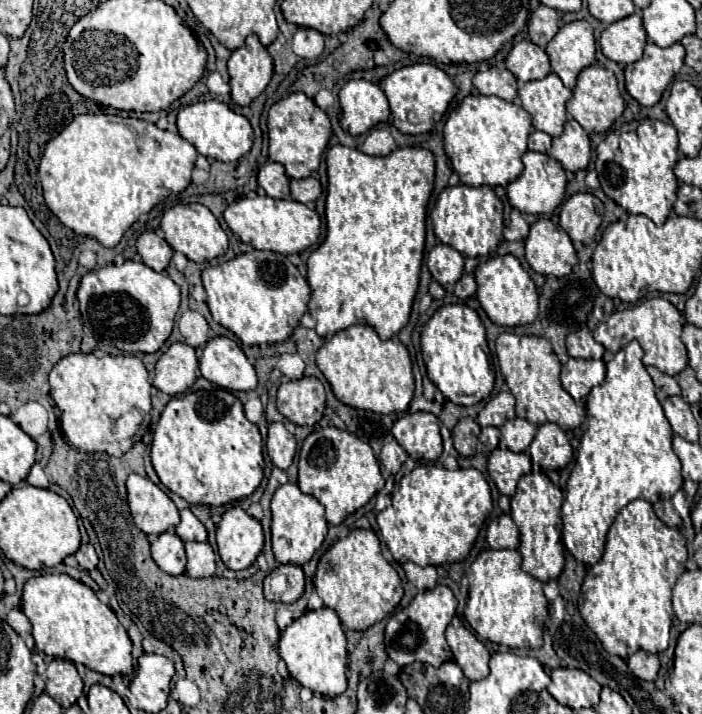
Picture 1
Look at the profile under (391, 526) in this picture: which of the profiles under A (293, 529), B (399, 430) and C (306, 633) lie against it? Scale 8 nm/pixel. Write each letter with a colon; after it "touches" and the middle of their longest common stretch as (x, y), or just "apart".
A: apart
B: touches (428, 461)
C: apart

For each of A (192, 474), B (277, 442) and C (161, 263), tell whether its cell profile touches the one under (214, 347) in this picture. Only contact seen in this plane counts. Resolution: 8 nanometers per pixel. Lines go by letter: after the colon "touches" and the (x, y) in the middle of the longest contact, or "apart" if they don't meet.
A: touches (224, 388)
B: apart
C: apart

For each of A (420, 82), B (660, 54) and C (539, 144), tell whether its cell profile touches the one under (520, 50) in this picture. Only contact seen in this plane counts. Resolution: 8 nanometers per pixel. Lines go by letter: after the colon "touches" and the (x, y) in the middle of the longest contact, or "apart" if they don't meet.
A: apart
B: apart
C: apart

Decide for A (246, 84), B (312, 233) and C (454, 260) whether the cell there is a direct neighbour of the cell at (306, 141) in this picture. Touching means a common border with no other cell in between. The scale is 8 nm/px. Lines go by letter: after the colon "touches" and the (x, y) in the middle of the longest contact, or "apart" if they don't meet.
A: apart
B: apart
C: apart

